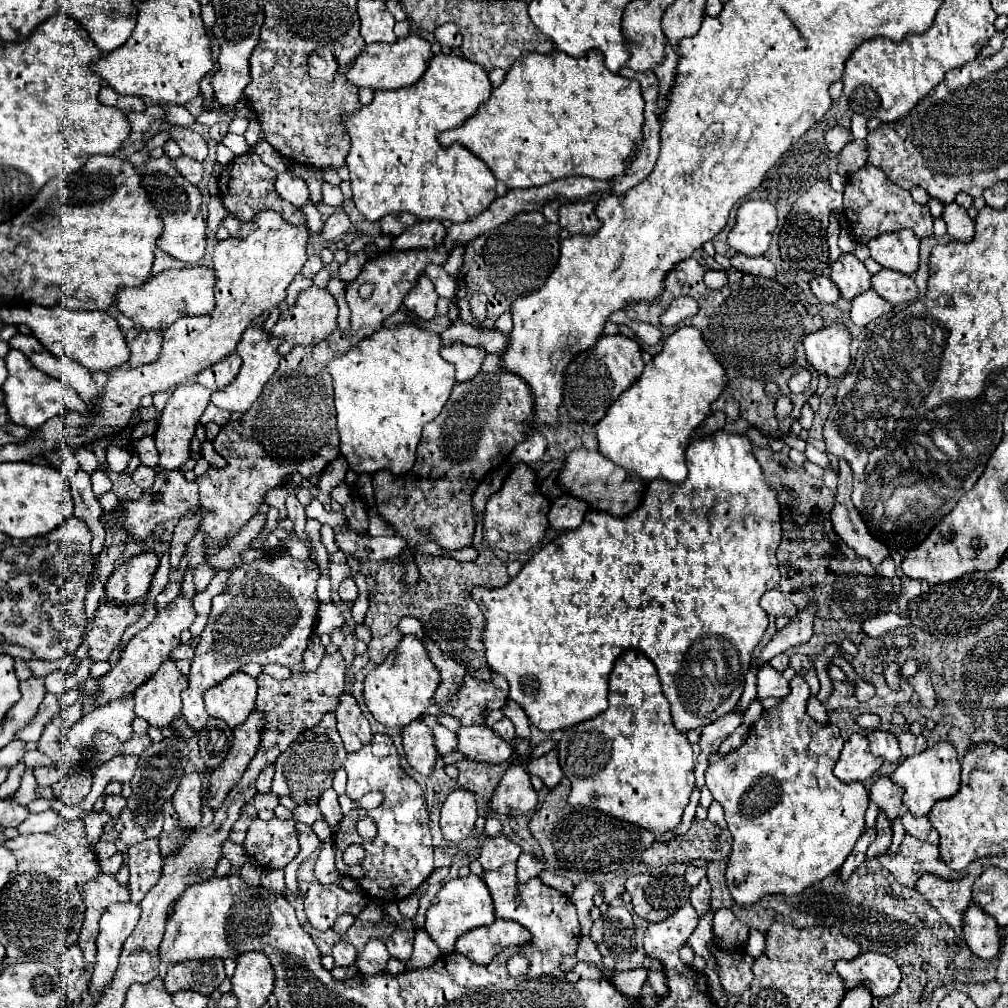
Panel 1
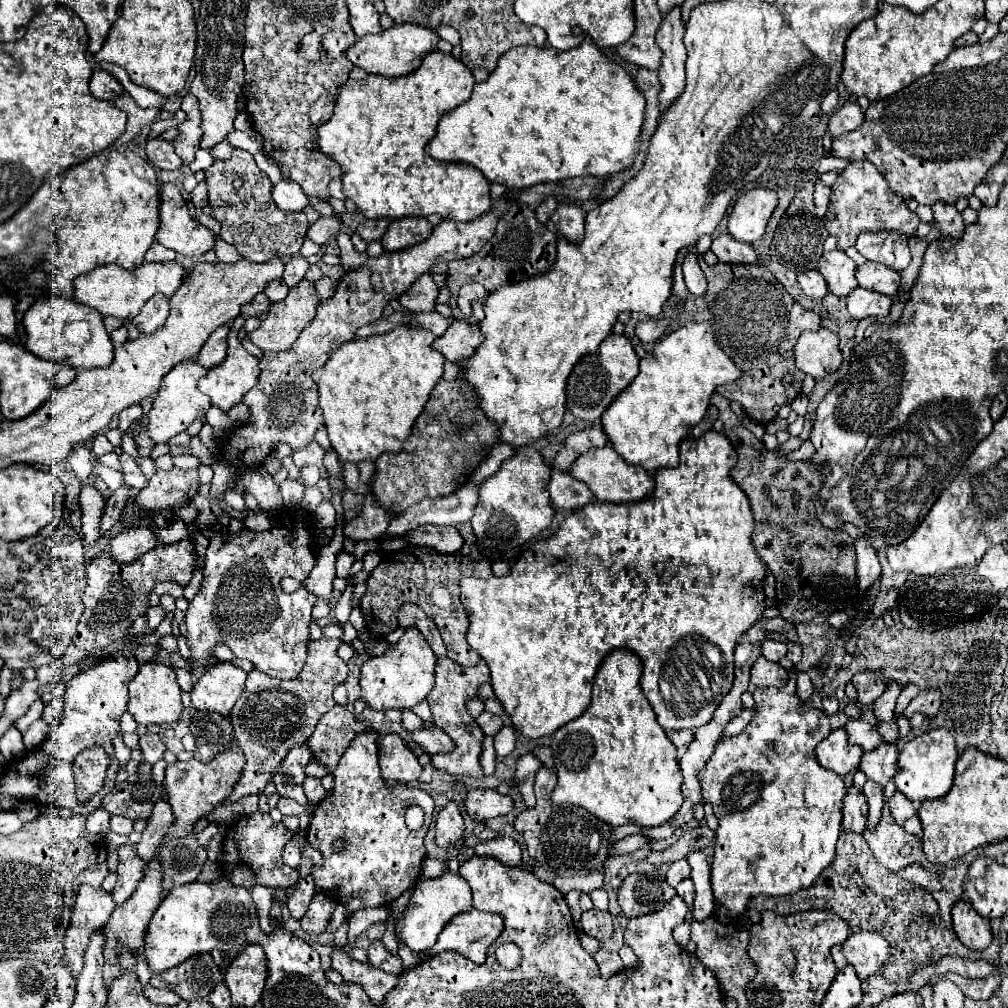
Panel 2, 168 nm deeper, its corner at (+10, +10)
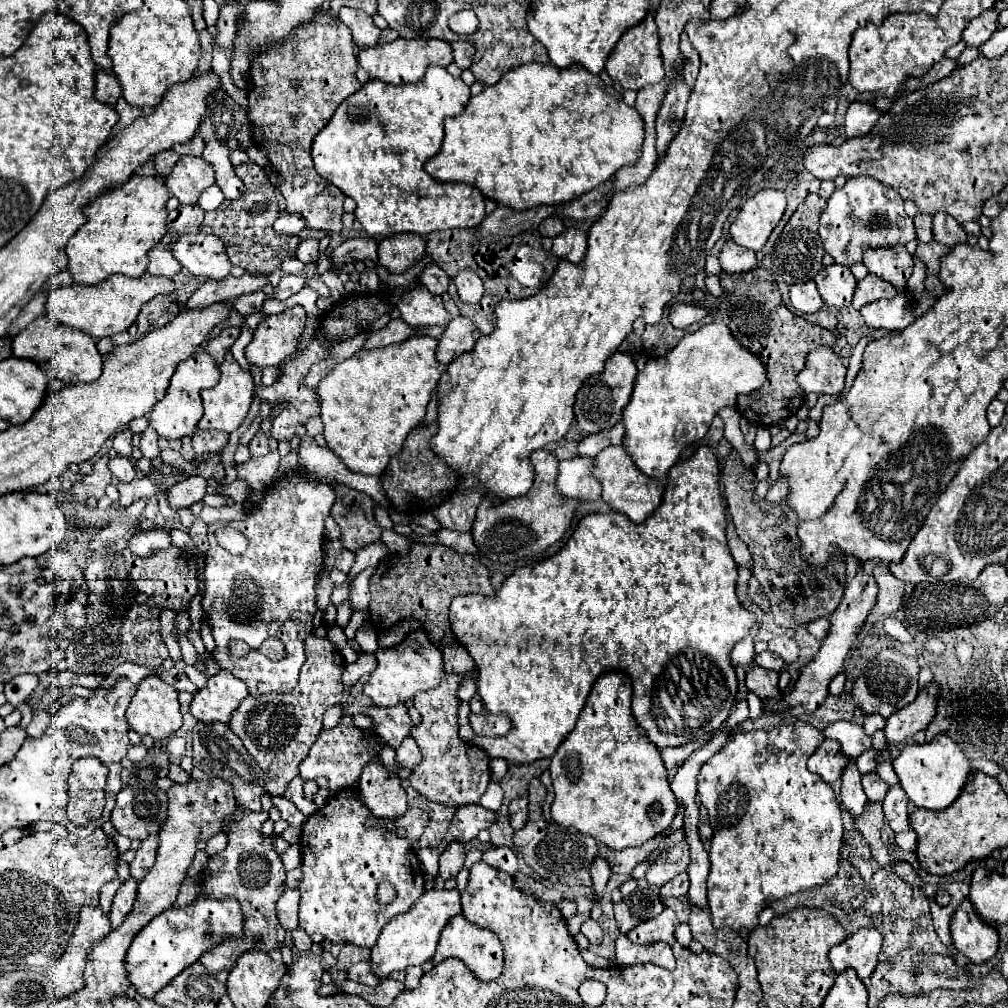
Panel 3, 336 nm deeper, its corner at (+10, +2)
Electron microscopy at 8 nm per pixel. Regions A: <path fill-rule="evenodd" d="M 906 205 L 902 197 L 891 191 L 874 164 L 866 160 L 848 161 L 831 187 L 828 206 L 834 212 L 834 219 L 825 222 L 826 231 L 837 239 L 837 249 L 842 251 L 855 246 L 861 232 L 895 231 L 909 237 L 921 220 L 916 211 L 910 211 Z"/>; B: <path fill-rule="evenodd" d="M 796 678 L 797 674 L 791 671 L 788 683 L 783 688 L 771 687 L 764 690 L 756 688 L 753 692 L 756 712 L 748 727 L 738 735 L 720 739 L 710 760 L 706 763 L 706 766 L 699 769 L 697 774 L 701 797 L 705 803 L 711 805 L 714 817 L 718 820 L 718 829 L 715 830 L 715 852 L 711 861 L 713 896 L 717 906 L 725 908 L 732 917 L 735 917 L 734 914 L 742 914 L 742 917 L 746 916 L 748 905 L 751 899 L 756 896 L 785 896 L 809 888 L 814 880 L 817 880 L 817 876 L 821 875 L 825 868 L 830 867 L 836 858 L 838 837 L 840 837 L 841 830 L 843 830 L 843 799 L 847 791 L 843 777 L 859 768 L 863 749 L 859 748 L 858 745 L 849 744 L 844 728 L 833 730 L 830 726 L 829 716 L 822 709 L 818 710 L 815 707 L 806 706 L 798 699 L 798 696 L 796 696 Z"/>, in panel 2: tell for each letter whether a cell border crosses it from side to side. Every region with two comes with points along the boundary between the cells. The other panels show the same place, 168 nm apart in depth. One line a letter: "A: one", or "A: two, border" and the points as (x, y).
A: one
B: two, border (832, 729), (815, 747), (813, 752), (817, 761), (824, 768), (838, 773), (842, 777)

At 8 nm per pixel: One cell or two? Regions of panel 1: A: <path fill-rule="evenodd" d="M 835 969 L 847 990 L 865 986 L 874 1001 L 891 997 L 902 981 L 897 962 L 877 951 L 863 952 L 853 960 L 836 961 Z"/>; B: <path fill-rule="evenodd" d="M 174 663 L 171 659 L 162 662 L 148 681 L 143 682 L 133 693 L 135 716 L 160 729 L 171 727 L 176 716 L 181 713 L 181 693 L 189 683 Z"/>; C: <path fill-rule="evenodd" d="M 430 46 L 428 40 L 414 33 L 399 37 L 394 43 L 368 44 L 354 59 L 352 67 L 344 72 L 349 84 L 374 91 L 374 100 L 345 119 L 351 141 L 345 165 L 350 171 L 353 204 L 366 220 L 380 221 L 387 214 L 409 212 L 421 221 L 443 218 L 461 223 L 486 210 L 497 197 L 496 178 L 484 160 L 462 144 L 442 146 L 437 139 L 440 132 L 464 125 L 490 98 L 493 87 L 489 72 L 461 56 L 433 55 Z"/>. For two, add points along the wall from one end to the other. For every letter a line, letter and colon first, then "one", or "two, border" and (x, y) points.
A: one
B: one
C: two, border (433, 55), (427, 61), (425, 69), (415, 82), (396, 89), (376, 89), (374, 91)

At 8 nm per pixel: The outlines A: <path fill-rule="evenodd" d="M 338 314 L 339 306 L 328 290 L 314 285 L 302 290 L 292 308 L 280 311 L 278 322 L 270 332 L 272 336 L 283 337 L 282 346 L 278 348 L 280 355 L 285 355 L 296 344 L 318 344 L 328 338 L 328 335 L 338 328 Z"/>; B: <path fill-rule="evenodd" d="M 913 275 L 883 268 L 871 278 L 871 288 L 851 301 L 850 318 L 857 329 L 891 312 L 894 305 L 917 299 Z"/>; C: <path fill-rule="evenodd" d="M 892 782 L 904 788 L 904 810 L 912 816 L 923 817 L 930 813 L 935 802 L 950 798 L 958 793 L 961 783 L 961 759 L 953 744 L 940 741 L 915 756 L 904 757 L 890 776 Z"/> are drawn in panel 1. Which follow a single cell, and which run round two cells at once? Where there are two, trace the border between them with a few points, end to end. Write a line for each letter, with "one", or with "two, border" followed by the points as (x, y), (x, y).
A: one
B: two, border (871, 286), (882, 297), (893, 305)
C: one

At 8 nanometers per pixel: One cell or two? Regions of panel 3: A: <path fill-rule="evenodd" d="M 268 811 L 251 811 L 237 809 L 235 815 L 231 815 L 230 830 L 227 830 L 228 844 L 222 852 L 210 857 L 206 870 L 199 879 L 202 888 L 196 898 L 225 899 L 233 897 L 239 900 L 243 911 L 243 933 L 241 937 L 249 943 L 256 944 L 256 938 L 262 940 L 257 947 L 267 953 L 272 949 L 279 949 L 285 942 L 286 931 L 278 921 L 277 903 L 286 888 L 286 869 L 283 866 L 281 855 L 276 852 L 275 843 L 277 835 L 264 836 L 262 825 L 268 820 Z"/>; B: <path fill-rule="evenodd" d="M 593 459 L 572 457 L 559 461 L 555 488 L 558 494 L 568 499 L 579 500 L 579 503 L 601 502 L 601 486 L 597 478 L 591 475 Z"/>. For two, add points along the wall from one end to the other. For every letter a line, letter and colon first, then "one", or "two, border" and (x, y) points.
A: one
B: one

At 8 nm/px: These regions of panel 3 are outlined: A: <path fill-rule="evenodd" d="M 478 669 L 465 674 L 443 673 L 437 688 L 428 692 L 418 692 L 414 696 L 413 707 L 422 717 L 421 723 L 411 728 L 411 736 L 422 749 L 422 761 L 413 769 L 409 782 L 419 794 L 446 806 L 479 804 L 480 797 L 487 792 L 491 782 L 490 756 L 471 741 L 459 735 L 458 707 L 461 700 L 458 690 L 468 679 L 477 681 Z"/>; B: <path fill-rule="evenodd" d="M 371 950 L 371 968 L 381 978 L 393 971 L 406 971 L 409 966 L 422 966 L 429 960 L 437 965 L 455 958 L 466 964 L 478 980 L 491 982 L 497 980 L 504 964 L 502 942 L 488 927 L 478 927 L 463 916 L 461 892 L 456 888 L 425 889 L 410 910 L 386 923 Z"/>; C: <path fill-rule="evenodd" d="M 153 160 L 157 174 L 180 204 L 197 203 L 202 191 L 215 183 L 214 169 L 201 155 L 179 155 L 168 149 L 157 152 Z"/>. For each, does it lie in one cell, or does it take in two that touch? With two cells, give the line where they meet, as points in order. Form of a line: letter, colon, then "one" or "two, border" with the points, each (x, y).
A: one
B: two, border (462, 915), (456, 914), (441, 930), (435, 951), (431, 957), (432, 959)
C: two, border (180, 155), (169, 174), (164, 178)

